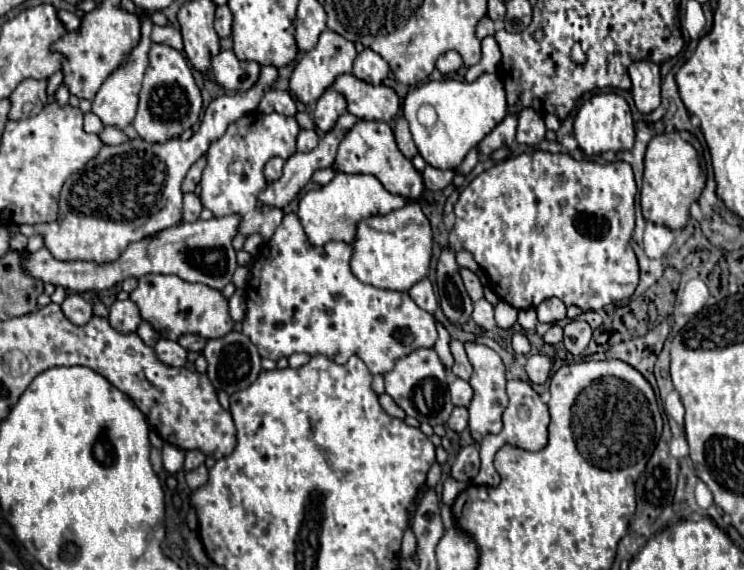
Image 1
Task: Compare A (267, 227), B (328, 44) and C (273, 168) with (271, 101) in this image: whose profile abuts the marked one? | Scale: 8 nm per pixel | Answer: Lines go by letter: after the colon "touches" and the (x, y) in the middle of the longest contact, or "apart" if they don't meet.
A: touches (275, 112)
B: touches (294, 97)
C: apart

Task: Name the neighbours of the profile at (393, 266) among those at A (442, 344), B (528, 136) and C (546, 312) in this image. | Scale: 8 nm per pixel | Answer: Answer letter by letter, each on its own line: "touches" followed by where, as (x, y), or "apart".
A: apart
B: apart
C: apart

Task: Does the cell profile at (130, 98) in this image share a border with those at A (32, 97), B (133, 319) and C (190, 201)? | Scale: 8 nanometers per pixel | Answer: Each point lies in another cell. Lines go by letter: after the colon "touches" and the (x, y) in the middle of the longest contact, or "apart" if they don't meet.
A: apart
B: apart
C: apart

